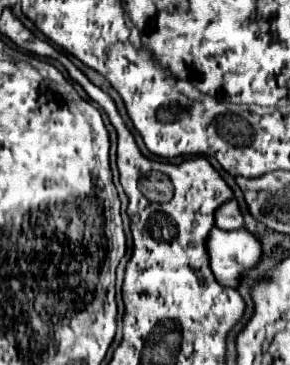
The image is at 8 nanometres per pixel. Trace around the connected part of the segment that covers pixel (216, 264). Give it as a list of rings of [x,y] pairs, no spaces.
[[[211,229],[205,249],[217,283],[225,287],[237,287],[239,277],[261,259],[261,243],[245,229]]]

